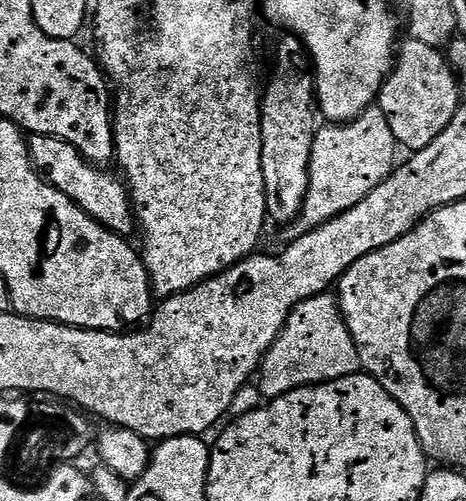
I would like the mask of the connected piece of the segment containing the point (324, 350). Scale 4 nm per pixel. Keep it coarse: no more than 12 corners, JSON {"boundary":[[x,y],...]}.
{"boundary":[[340,303],[292,309],[260,362],[265,400],[361,370]]}

